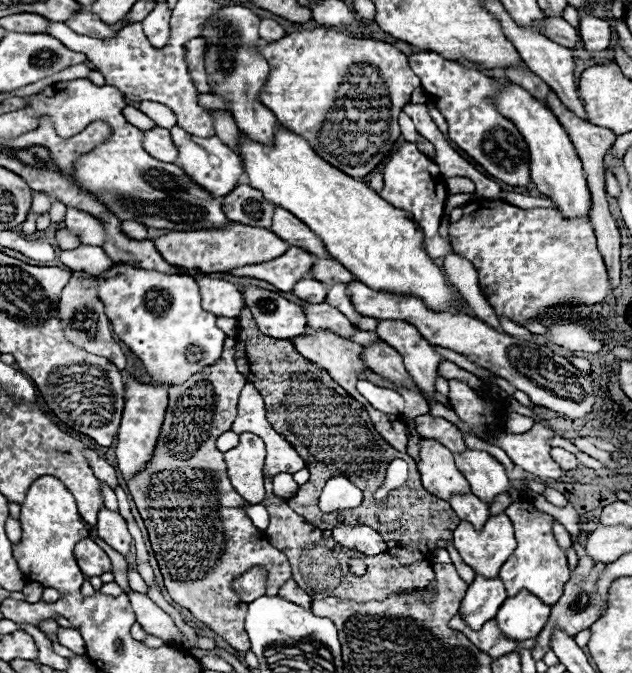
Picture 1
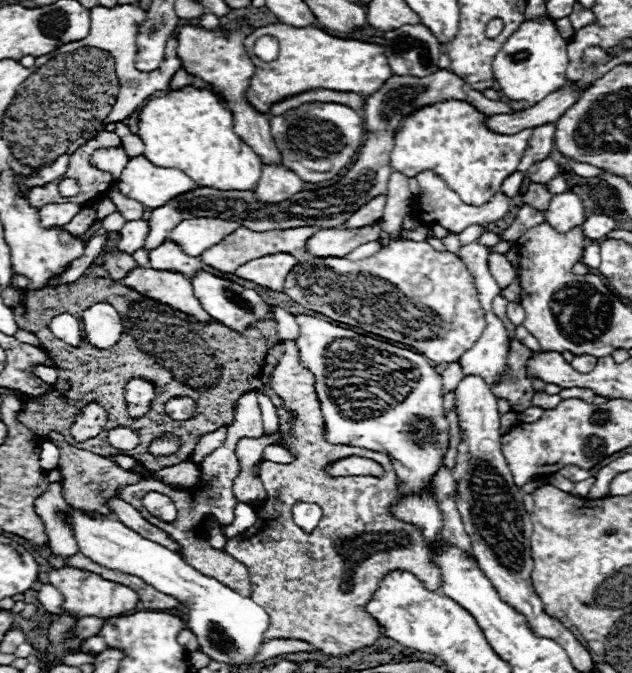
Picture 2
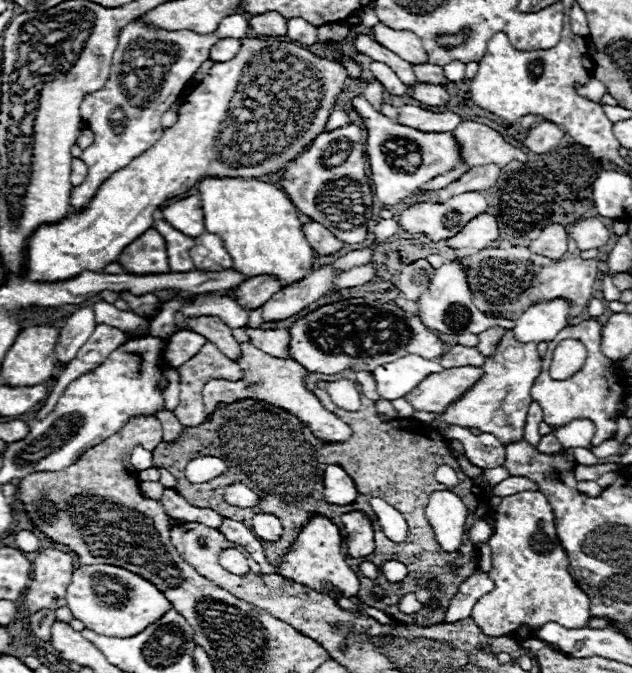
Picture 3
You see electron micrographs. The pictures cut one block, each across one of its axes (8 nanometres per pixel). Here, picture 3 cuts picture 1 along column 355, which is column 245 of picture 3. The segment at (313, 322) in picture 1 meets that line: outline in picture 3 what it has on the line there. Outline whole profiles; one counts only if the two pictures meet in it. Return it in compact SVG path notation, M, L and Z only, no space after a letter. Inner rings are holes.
M244 326L244 330L246 334L250 334L250 342L262 352L276 358L288 356L288 342L290 342L288 330L262 330L262 328L248 328L248 326Z

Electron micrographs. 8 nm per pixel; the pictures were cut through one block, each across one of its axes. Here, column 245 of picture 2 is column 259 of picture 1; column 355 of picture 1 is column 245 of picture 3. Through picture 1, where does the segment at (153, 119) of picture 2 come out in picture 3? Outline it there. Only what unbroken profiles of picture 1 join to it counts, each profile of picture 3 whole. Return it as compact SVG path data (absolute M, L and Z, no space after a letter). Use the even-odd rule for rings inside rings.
M206 176L198 182L206 232L218 234L234 260L234 268L244 276L274 274L282 284L298 282L312 268L314 250L302 234L298 208L274 184L246 178Z

